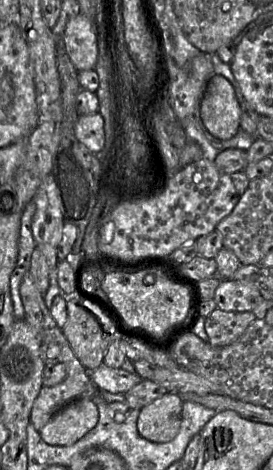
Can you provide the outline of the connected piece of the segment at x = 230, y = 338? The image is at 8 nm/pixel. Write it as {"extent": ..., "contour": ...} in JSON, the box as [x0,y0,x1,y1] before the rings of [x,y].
{"extent":[205,308,257,347],"contour":[[[216,308],[205,320],[208,343],[223,347],[236,342],[257,318],[252,311],[227,312]]]}

